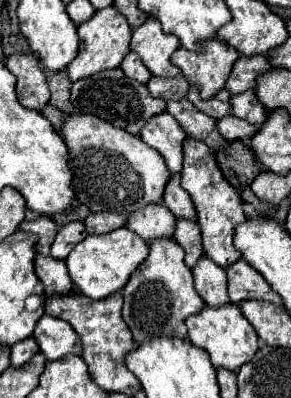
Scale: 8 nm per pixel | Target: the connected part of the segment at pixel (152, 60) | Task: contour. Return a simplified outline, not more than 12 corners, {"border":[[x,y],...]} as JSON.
{"border":[[154,17],[134,29],[130,49],[148,71],[180,73],[170,61],[178,39],[166,35]]}

